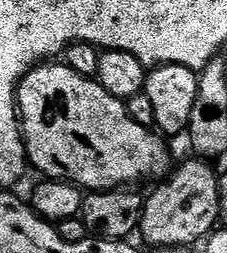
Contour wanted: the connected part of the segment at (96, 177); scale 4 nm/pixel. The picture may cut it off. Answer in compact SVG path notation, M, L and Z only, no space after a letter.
M63 61L41 63L39 67L29 71L24 76L23 81L20 82L20 86L16 88L16 101L18 104L18 118L22 124L24 150L28 153L29 164L33 168L37 167L44 174L41 176L47 177L49 180L74 183L85 192L91 193L93 191L114 191L123 188L125 185L136 185L132 183L138 182L139 179L157 178L156 180L159 180L161 177L169 174L168 151L164 148L165 140L155 130L138 125L138 121L134 121L130 117L128 104L125 100L115 99L110 93L106 93L106 89L102 89L102 85L97 83L95 78L83 75L82 73L74 73L74 69L70 69L67 63Z

